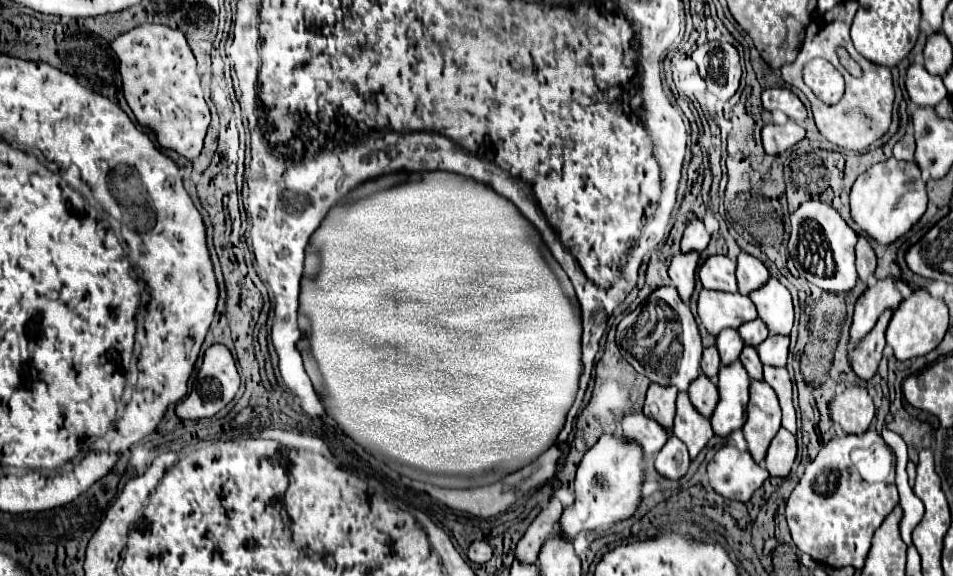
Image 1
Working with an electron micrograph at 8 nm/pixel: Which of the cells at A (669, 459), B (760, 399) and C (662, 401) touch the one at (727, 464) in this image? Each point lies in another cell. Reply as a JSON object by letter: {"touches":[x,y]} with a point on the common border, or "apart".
{"A":"apart","B":{"touches":[753,458]},"C":"apart"}

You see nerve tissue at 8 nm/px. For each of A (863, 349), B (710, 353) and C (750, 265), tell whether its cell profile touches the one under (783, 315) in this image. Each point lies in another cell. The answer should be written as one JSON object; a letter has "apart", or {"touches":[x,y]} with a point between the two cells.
{"A":"apart","B":"apart","C":{"touches":[759,286]}}

